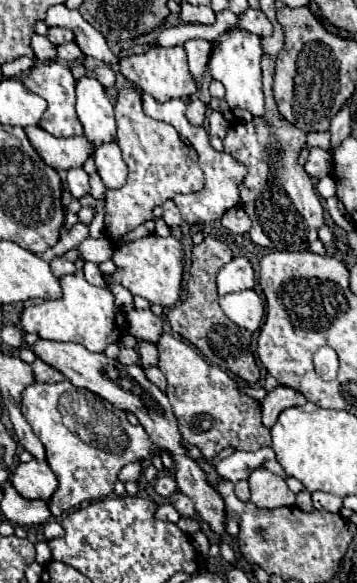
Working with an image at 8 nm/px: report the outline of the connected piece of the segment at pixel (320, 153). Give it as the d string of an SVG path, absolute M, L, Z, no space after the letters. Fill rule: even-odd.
M309 148L309 160L305 164L305 170L313 178L323 178L329 176L333 170L333 160L331 154L323 148Z

